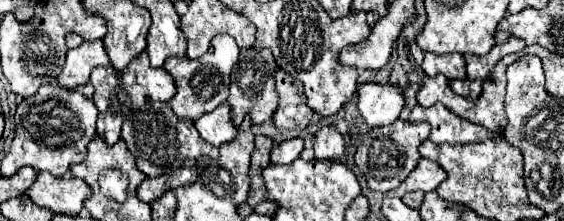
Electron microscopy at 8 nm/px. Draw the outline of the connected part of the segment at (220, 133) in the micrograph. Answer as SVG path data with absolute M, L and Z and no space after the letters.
M227 102L217 106L213 112L201 116L195 126L199 134L213 146L221 146L225 142L231 142L237 136L237 128L231 122L231 108Z

